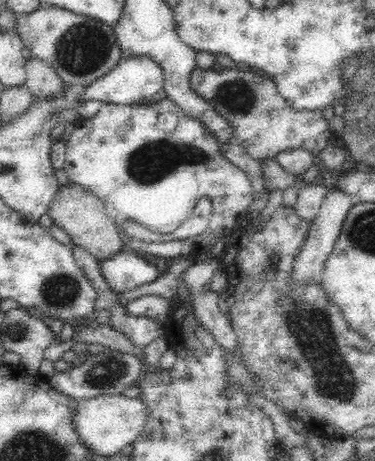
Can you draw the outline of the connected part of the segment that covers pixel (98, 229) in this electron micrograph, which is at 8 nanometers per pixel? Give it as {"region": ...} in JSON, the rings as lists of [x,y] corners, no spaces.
{"region":[[[69,182],[62,185],[50,205],[48,214],[57,226],[71,236],[71,240],[88,250],[96,259],[124,249],[120,231],[115,222],[107,216],[103,202],[87,188]]]}

